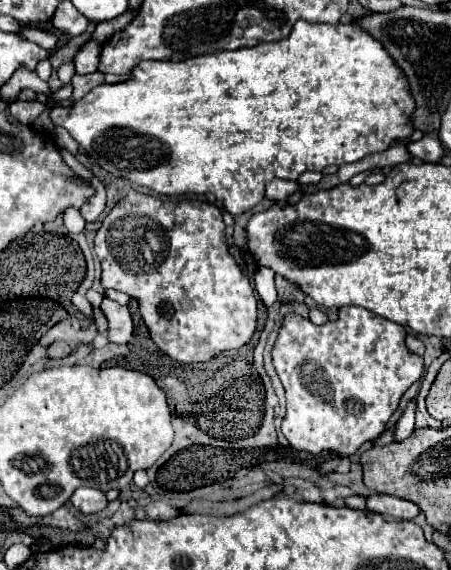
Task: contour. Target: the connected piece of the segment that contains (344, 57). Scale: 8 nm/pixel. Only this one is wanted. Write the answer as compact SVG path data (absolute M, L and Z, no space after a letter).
M299 21L295 23L291 35L287 39L275 41L275 43L259 43L255 47L245 47L239 51L221 51L219 55L201 55L187 61L147 61L139 63L139 67L133 71L133 77L125 83L115 85L99 85L91 89L81 101L75 101L73 107L53 107L49 111L49 117L55 125L65 127L71 137L91 155L95 163L99 163L103 169L107 169L115 177L129 179L135 185L149 187L163 195L181 195L181 193L213 193L219 201L223 201L225 209L239 217L241 213L255 207L265 197L265 185L273 179L297 179L305 171L321 171L327 165L345 165L353 163L365 155L385 151L391 141L401 137L411 137L413 125L411 115L415 113L415 99L411 99L411 89L407 83L407 75L397 67L395 59L391 59L389 51L379 43L375 37L367 35L363 27L359 27L355 21L349 23L309 23Z

